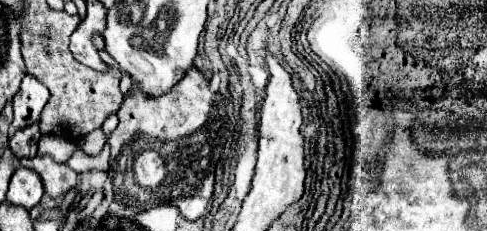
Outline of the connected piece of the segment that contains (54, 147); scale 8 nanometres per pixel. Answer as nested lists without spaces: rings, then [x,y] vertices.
[[[44,136],[38,142],[38,152],[40,154],[50,154],[58,162],[66,162],[76,150],[80,150],[80,142],[66,140],[66,138],[56,138],[56,136]]]

